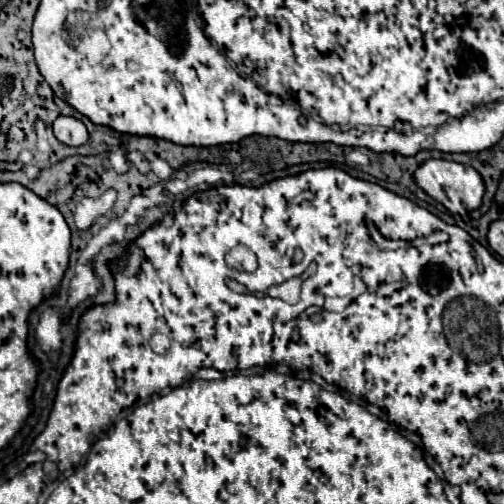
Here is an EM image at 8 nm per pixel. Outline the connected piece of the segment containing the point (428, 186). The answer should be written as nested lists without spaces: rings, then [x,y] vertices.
[[[430,158],[416,168],[414,180],[424,192],[428,192],[434,200],[442,202],[450,212],[464,214],[464,212],[472,212],[472,210],[480,208],[480,204],[482,204],[484,182],[482,182],[482,176],[472,166],[464,166],[464,164],[458,164],[452,160],[442,160],[442,158],[438,158],[438,160]]]

